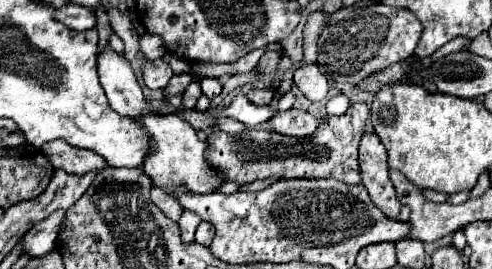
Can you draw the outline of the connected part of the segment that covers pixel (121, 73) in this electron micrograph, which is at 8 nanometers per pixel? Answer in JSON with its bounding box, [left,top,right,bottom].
[98,46,154,118]

